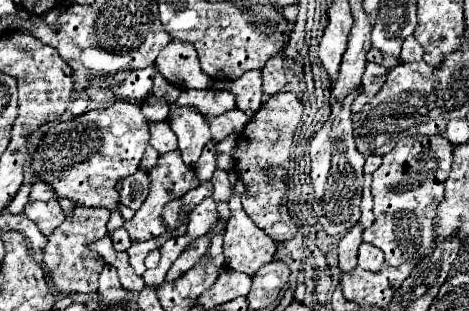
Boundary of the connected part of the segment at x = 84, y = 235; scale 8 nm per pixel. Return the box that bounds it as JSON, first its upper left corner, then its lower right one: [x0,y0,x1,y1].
[44,203,110,295]

